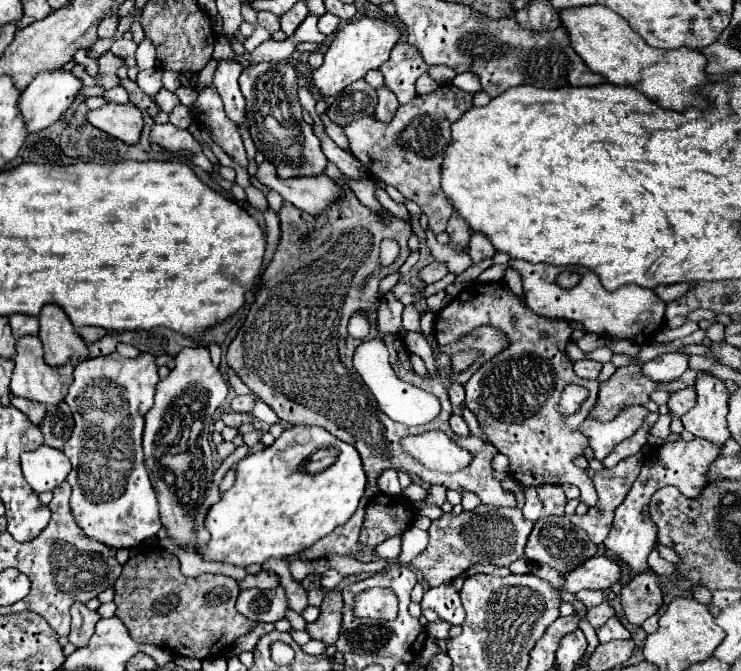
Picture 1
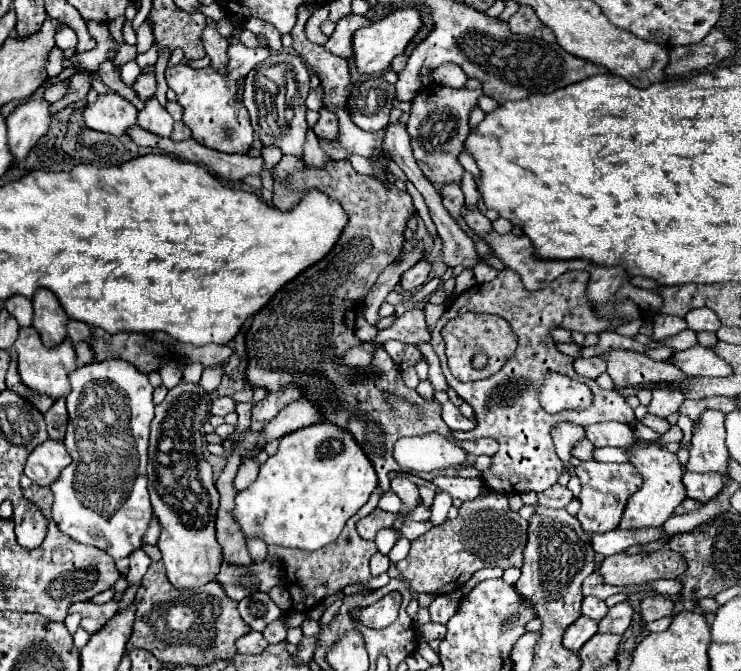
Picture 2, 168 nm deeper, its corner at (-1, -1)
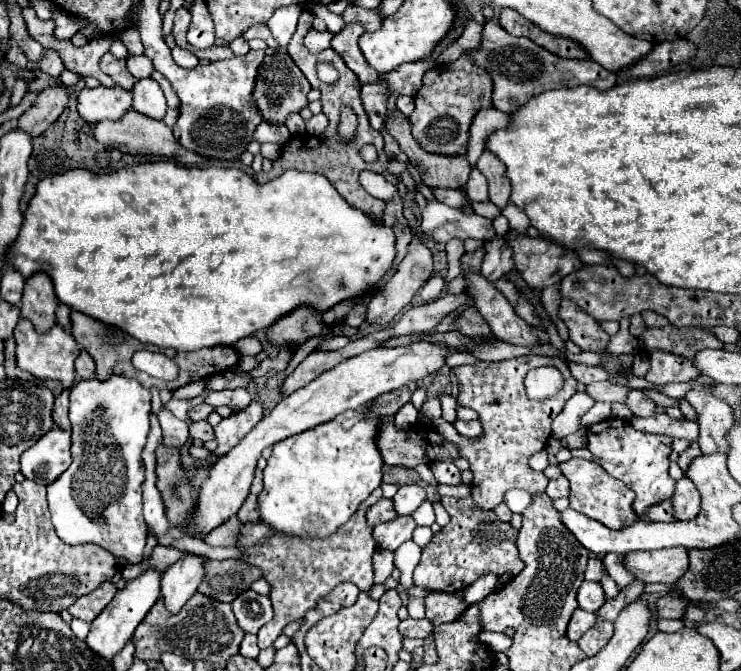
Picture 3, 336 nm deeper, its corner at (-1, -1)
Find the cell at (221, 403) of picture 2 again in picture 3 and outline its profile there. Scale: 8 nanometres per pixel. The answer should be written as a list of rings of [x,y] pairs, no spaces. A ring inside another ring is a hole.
[[[200,403],[200,405],[194,405],[194,407],[188,411],[188,417],[190,417],[190,421],[202,421],[202,419],[206,419],[212,411],[214,411],[214,407],[210,407],[210,405],[206,405],[206,403]]]

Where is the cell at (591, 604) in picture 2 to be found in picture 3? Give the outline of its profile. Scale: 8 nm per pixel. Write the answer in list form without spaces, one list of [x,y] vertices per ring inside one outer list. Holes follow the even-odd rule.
[[[584,581],[578,589],[578,605],[584,609],[584,611],[590,611],[590,613],[596,613],[606,597],[604,597],[604,591],[602,591],[602,585],[596,583],[596,581]]]

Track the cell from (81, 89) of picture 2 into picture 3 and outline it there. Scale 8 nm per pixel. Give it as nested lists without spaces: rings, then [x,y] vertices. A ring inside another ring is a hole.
[[[52,87],[38,95],[36,103],[18,119],[20,131],[28,131],[28,135],[42,135],[64,111],[68,101],[66,87]]]

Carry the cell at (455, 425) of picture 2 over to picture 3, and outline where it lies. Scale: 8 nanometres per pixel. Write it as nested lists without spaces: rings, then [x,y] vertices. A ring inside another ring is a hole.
[[[456,421],[454,423],[454,427],[456,427],[456,431],[460,433],[460,435],[464,435],[464,437],[468,437],[468,439],[476,439],[476,437],[480,437],[480,433],[482,433],[482,425],[480,425],[480,421]]]

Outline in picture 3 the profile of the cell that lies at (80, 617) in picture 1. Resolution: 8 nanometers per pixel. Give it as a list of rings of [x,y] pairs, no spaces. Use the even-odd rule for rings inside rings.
[[[102,583],[96,591],[92,591],[92,595],[84,595],[84,599],[78,599],[72,607],[68,607],[72,617],[78,617],[86,623],[92,623],[98,613],[112,601],[112,597],[116,595],[116,585],[114,583]]]

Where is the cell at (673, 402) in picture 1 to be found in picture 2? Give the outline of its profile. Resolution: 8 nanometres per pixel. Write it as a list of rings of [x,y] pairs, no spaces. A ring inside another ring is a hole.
[[[654,389],[652,391],[652,403],[648,405],[648,413],[658,417],[668,417],[672,413],[680,411],[680,405],[684,403],[684,395],[680,391],[672,389]]]

